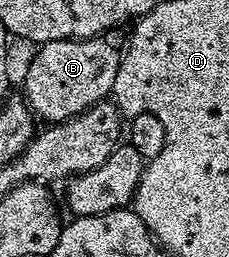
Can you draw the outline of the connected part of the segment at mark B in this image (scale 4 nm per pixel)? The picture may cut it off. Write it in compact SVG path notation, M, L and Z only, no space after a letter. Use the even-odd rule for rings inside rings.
M103 35L85 39L57 39L38 46L34 50L35 58L27 65L23 87L27 91L25 100L36 118L43 120L44 117L44 122L47 123L67 121L71 117L76 117L78 113L85 112L89 107L93 107L98 101L112 96L111 88L117 79L121 53L118 48L115 50L107 40L108 38Z

